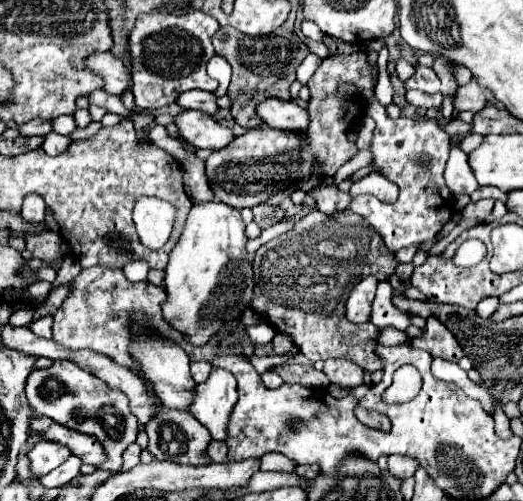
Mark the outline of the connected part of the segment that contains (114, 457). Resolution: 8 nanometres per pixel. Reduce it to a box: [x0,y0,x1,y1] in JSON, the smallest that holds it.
[27,360,139,472]

